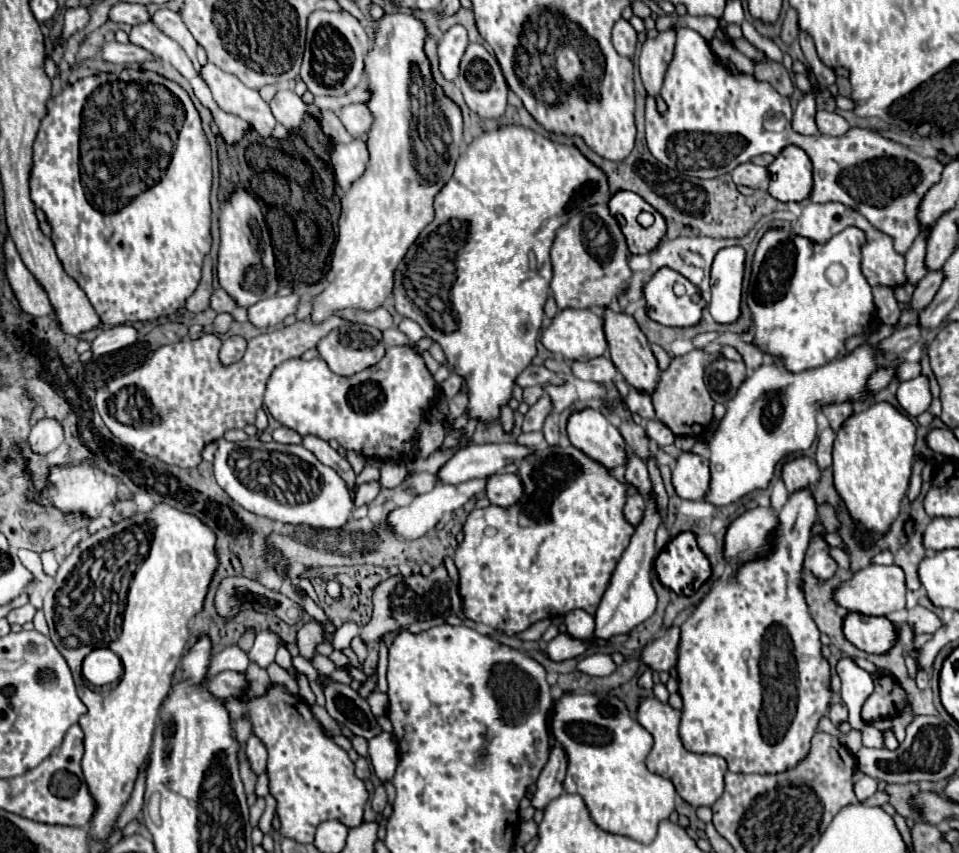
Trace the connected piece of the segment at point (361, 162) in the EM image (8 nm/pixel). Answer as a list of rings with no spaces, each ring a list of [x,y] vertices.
[[[353,140],[349,144],[335,144],[331,150],[331,166],[335,172],[337,184],[347,190],[353,180],[357,180],[365,172],[367,164],[367,148],[363,140]]]

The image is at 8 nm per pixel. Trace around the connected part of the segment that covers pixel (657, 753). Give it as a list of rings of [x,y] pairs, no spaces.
[[[655,696],[641,698],[637,708],[637,722],[653,736],[655,744],[647,756],[647,770],[661,774],[663,778],[675,784],[677,794],[687,800],[691,806],[711,806],[725,788],[723,776],[727,772],[727,762],[715,754],[695,754],[683,748],[679,738],[679,718],[681,710],[675,710],[671,704],[659,702]]]

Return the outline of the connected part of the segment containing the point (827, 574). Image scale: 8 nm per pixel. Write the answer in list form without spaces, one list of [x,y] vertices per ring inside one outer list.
[[[813,536],[805,554],[805,570],[809,570],[819,582],[831,580],[837,572],[837,562],[829,554],[829,544],[823,536]]]

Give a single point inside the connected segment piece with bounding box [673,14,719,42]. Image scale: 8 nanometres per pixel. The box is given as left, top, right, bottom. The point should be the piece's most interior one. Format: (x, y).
(705, 25)

